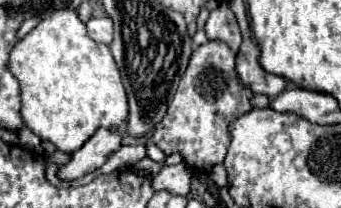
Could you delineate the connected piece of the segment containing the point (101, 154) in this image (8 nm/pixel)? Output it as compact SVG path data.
M97 131L79 151L73 153L71 161L59 169L61 179L79 179L95 169L99 169L113 151L123 145L123 135L119 131Z

